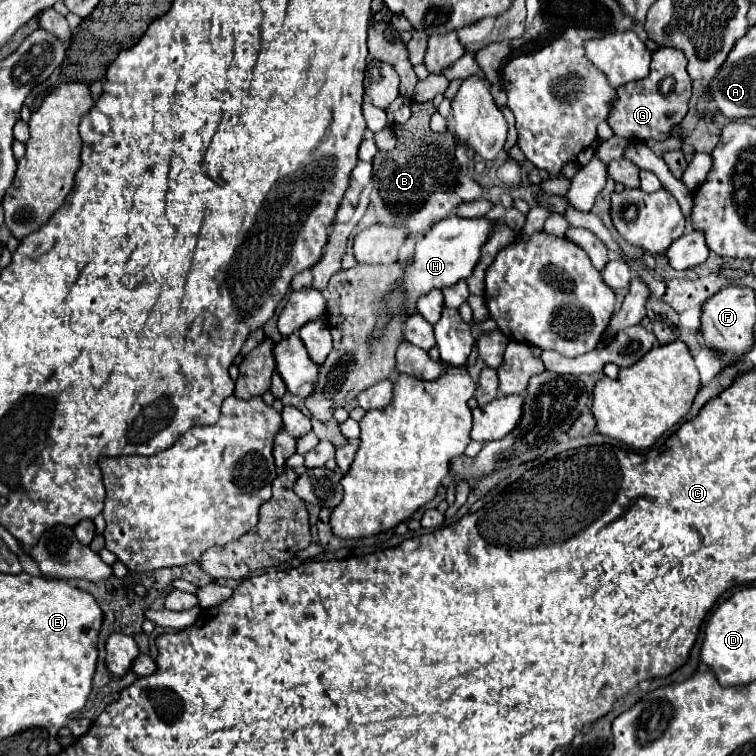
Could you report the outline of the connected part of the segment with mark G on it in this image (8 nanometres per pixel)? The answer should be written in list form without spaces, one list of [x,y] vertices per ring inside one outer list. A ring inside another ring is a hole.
[[[660,47],[652,53],[650,75],[640,81],[630,81],[616,89],[616,99],[610,107],[608,125],[614,135],[622,139],[654,139],[666,141],[672,135],[672,129],[680,125],[688,113],[688,103],[692,97],[692,79],[686,73],[684,53],[672,47]]]

